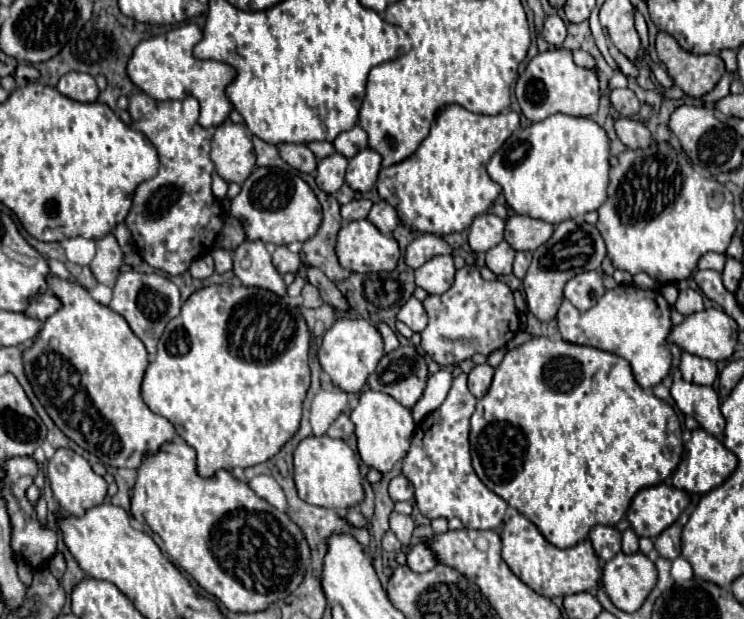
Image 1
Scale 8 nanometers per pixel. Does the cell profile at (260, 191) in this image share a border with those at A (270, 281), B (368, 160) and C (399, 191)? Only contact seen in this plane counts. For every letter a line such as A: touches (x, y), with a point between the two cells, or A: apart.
A: touches (258, 239)
B: apart
C: apart

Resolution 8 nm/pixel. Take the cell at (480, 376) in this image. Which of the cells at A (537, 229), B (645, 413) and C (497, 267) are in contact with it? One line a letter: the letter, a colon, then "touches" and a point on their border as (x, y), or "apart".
A: apart
B: touches (489, 386)
C: apart

